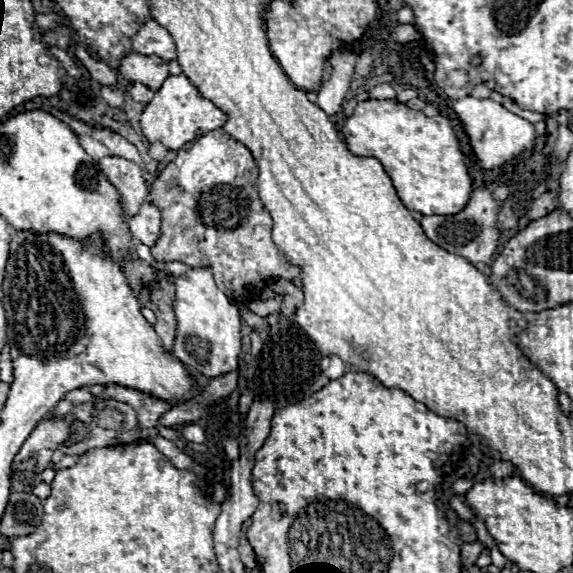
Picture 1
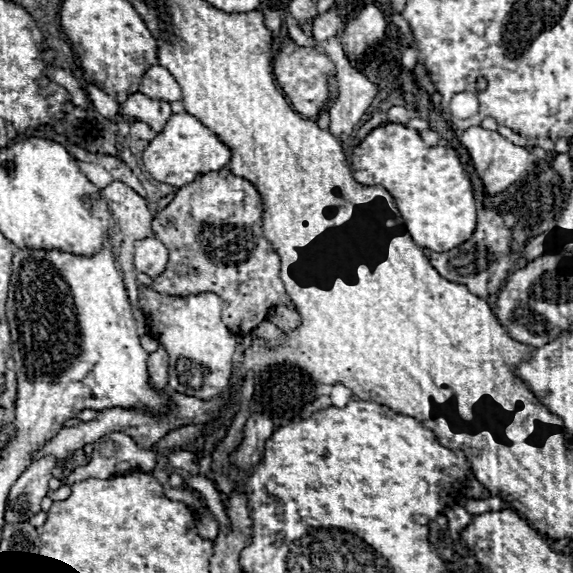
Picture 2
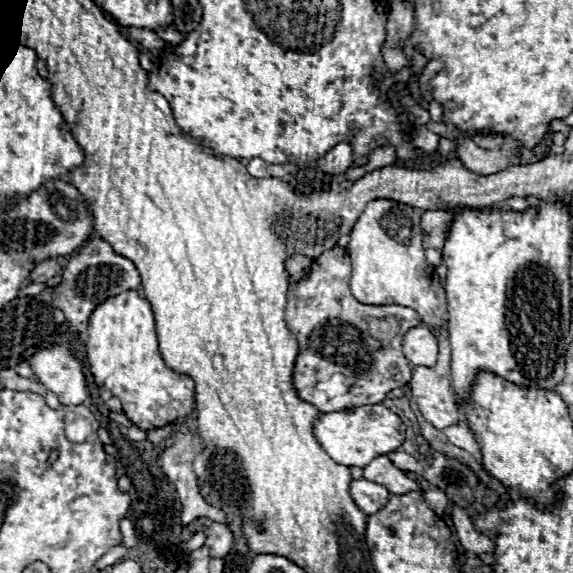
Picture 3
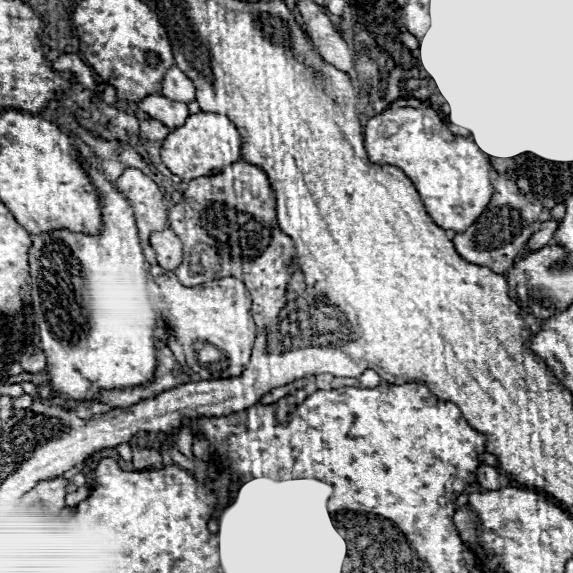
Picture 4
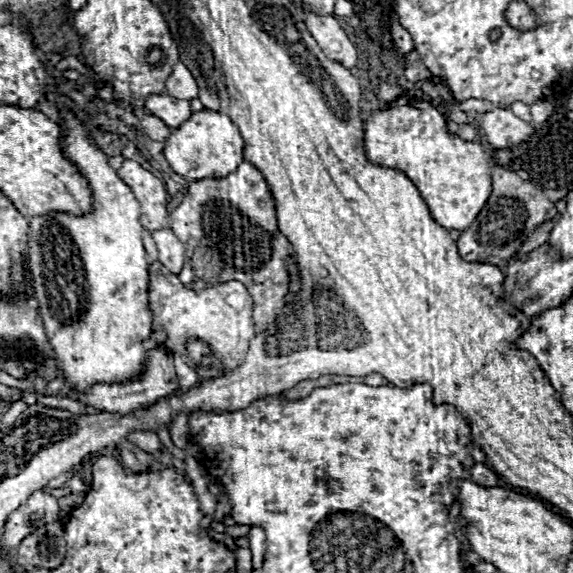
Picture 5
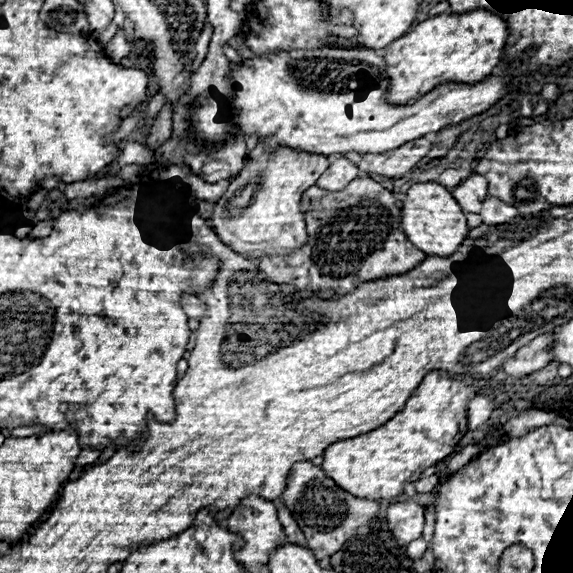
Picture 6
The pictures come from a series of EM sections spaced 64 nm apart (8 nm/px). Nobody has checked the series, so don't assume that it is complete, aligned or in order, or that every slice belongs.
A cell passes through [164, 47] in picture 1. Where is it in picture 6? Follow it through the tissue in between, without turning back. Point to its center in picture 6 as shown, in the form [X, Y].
[494, 211]

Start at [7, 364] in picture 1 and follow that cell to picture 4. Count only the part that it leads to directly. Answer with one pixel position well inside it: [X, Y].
[34, 361]

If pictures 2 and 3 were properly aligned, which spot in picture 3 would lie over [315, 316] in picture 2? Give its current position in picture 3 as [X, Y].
[266, 249]

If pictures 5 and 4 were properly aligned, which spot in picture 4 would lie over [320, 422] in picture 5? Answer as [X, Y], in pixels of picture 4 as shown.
[321, 421]

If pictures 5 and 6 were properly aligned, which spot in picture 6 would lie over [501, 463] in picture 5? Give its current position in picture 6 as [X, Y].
[90, 482]

